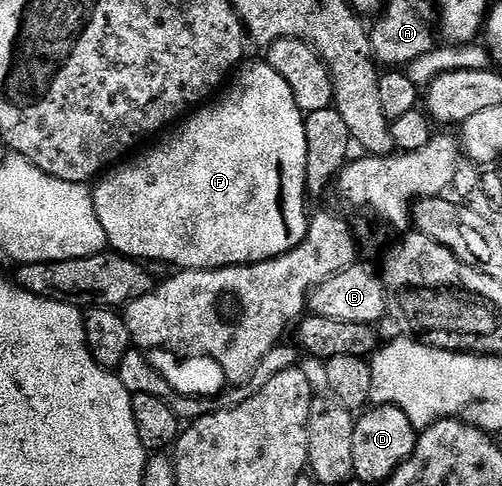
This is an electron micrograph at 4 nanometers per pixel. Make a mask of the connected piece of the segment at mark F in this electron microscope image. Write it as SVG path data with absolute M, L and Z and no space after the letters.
M258 60L251 66L245 66L243 65L229 79L228 85L221 91L220 96L193 111L181 124L175 125L161 139L163 142L159 146L154 146L151 150L143 149L141 151L143 154L139 158L131 157L129 160L115 165L97 183L99 186L93 187L96 216L100 220L100 228L104 228L111 251L125 254L128 258L139 260L151 258L154 262L171 262L174 268L183 270L219 270L225 266L248 266L252 262L267 262L270 258L286 254L305 240L308 225L308 213L306 214L308 195L305 180L305 117L292 96L292 88L288 88L288 83L281 78L280 72L276 72L276 68L269 66L265 60Z

